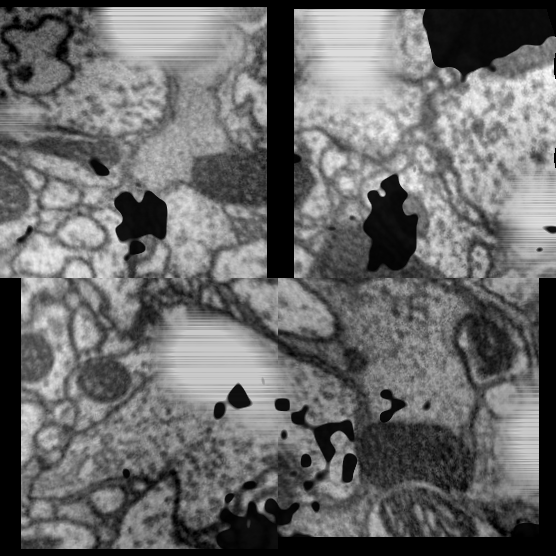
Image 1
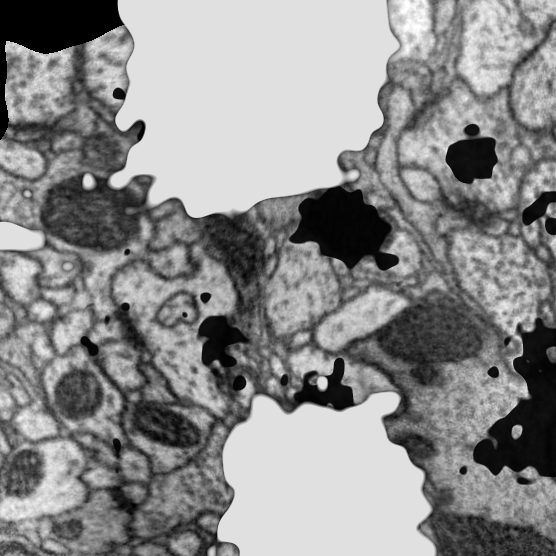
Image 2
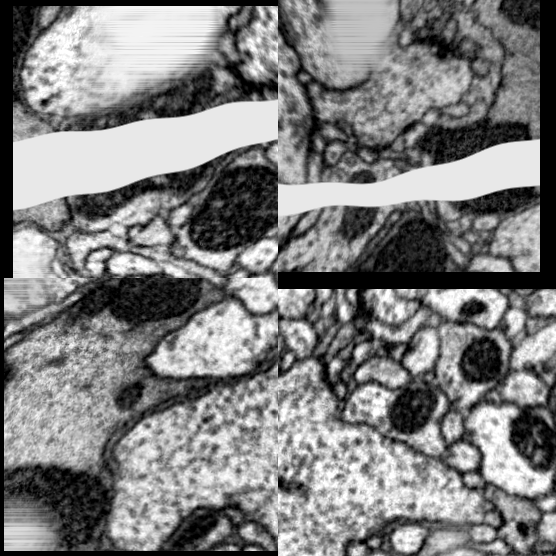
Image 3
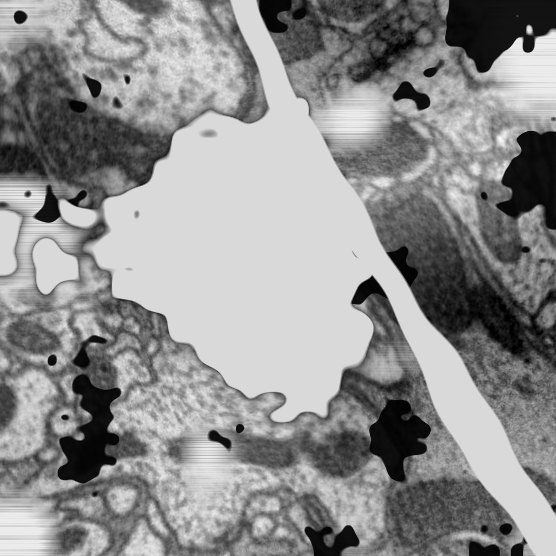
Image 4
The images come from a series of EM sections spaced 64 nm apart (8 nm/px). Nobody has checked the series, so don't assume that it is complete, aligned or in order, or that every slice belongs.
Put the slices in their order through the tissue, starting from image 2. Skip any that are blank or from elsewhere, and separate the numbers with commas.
2, 1, 3, 4

